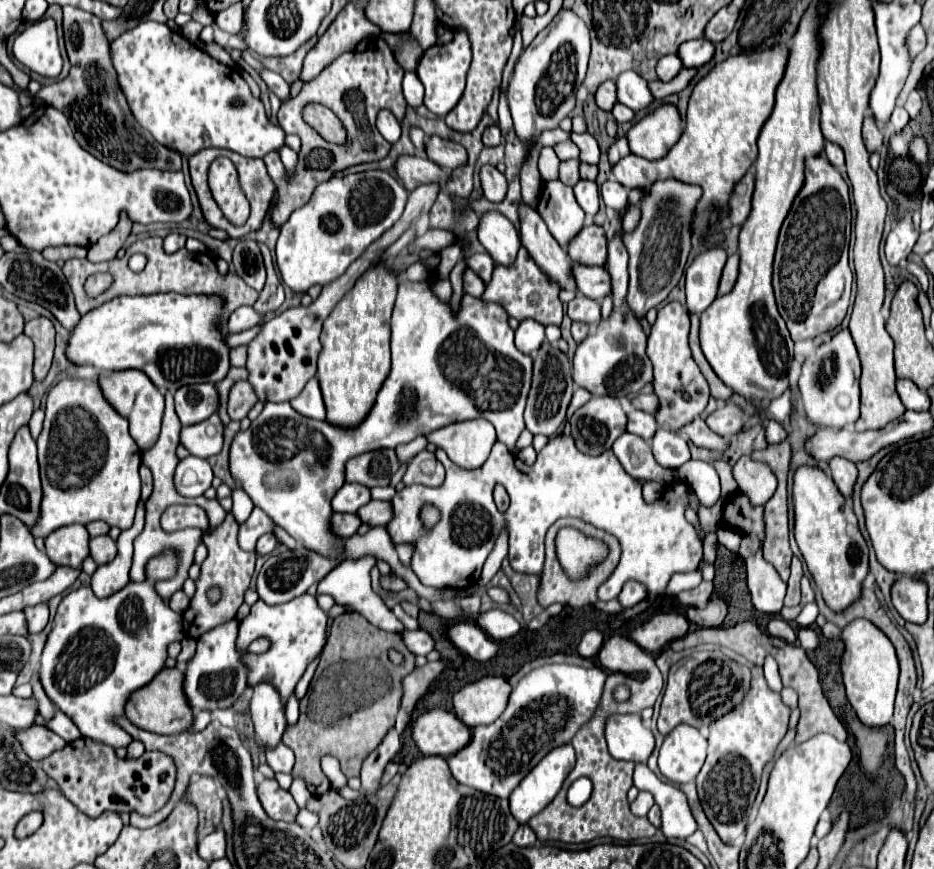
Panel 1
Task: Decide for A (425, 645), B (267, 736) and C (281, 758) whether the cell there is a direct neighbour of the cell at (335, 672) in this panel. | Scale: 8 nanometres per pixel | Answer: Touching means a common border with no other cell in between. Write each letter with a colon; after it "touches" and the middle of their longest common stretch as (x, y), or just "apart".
A: touches (405, 646)
B: touches (282, 733)
C: touches (293, 754)

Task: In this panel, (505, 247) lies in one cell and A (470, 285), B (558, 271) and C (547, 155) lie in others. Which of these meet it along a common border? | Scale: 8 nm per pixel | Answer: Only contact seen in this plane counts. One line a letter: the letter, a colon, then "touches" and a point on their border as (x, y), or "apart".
A: apart
B: touches (518, 237)
C: apart

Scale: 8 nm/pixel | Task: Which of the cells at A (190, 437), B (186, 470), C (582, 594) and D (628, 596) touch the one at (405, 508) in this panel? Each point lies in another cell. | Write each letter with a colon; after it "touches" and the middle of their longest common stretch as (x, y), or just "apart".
A: apart
B: apart
C: touches (592, 525)
D: touches (635, 580)

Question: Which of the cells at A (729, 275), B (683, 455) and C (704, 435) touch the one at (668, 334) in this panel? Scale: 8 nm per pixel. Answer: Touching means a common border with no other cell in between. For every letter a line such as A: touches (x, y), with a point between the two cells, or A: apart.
A: apart
B: touches (668, 428)
C: touches (688, 422)

